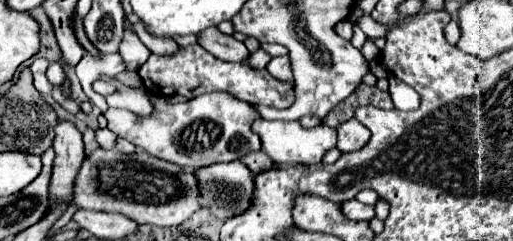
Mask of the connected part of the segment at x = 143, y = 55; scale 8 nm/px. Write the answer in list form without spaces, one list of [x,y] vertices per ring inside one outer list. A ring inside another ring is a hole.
[[[127,19],[125,20],[125,35],[121,41],[121,47],[119,47],[119,53],[123,55],[123,59],[127,61],[127,69],[129,71],[137,71],[151,55],[151,51],[133,35],[133,33],[127,33]]]

